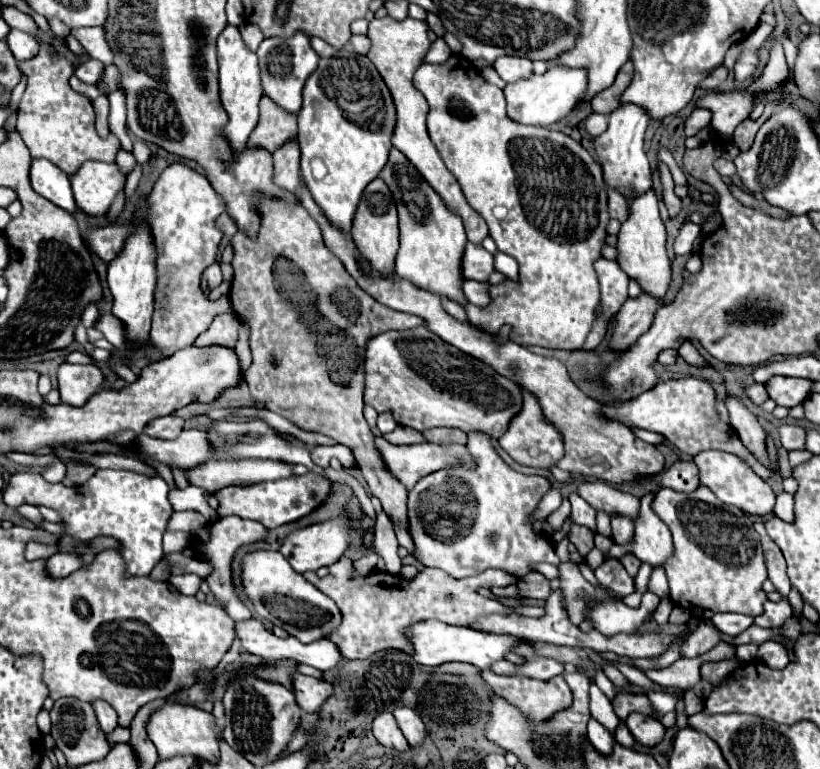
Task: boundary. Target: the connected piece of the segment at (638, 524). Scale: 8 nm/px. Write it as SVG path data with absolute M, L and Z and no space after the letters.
M649 493L642 497L639 521L635 521L633 541L627 547L613 545L609 551L611 557L619 559L619 557L623 557L625 551L631 551L635 557L639 557L643 563L649 563L651 567L661 567L673 557L671 531L651 511L651 502L654 496L654 493Z

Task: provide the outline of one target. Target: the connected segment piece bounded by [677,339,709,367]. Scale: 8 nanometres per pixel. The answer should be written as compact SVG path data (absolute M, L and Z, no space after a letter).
M683 341L681 345L679 345L679 349L677 349L677 353L689 363L689 365L693 365L693 367L709 367L709 363L703 359L703 355L697 351L697 347L693 345L693 341Z

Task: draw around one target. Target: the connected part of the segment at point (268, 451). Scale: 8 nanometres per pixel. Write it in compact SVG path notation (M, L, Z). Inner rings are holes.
M253 419L253 421L245 421L245 423L215 421L215 425L211 425L211 429L209 429L209 441L213 443L213 447L217 447L217 453L215 453L213 459L247 459L247 457L283 459L287 463L301 463L311 473L321 473L321 469L315 467L315 463L311 461L311 455L309 455L307 449L291 447L291 445L283 443L277 437L277 431L273 427L269 427L267 423L263 423L261 419Z

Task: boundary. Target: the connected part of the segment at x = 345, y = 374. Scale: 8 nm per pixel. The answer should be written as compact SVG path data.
M267 203L263 207L263 227L255 241L247 239L241 231L231 239L233 245L233 269L235 277L231 283L229 299L233 311L241 323L251 327L249 347L253 353L253 365L245 373L251 397L263 403L265 409L289 419L303 431L315 431L327 435L341 445L355 451L359 469L371 489L381 501L383 511L395 525L409 529L407 517L407 489L387 475L375 447L371 447L373 433L363 417L363 387L365 387L365 349L369 339L391 329L415 329L423 325L423 319L411 313L399 313L383 307L357 281L347 273L343 263L323 243L321 227L303 209L291 207L289 203Z

